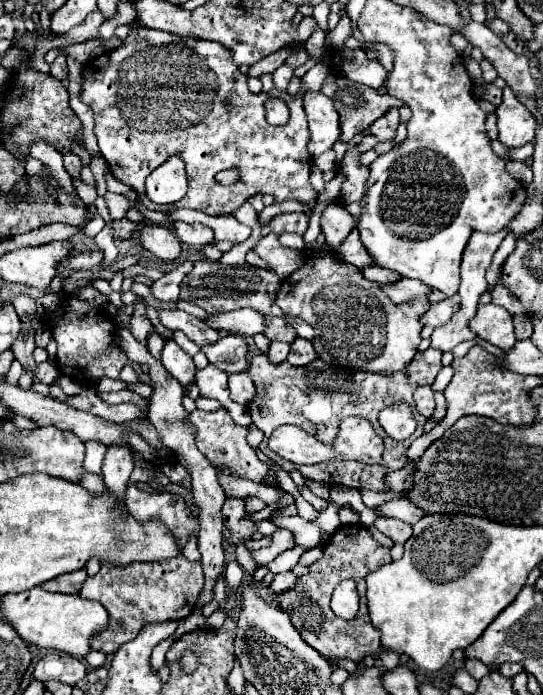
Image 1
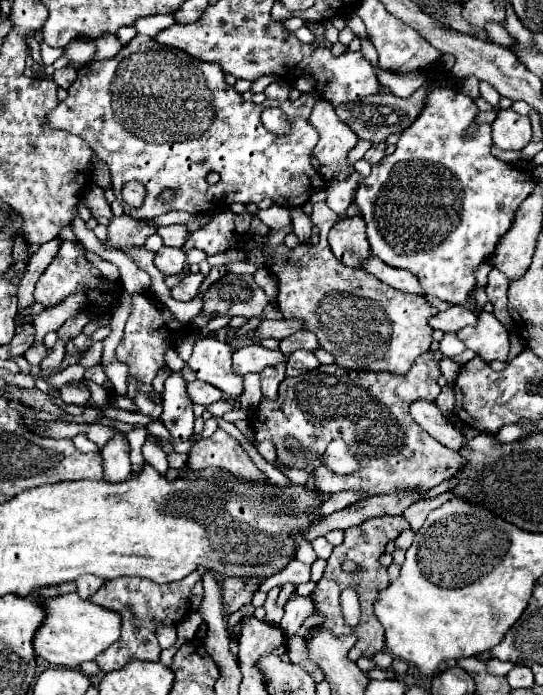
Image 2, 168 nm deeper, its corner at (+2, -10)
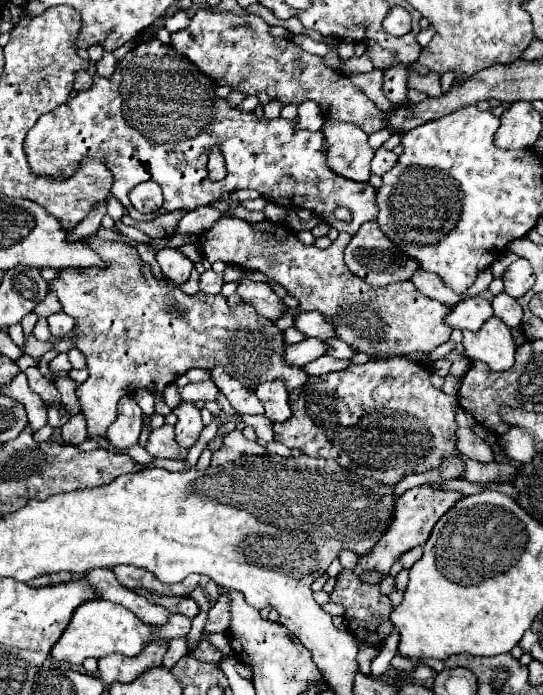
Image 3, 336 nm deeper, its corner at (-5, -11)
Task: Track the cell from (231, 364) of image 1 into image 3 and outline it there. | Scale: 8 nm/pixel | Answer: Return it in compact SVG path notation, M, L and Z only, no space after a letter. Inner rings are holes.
M305 338L299 344L287 344L285 346L285 362L289 366L301 366L303 368L305 364L327 354L327 350L329 350L329 344L325 340Z

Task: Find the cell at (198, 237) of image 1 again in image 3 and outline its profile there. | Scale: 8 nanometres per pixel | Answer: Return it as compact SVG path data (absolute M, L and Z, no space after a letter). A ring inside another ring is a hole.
M221 218L199 236L199 250L209 262L223 260L225 264L267 274L271 280L285 286L291 296L299 298L299 310L321 312L335 326L339 340L375 360L411 352L433 352L447 342L453 328L445 324L443 318L451 308L417 292L413 282L377 288L353 276L344 262L344 249L349 240L351 236L341 232L331 248L319 250L317 246L299 242L287 224L275 224L271 220L251 224L239 218Z

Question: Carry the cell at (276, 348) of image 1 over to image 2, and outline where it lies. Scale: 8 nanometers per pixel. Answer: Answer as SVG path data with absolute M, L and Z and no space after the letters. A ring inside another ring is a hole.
M284 365L278 367L266 367L264 371L260 371L260 379L262 379L262 395L266 399L274 399L278 393L278 385L284 379Z

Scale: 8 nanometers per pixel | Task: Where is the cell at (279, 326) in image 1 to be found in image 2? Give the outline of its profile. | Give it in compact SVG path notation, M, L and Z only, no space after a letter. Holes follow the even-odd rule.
M304 329L280 341L280 351L282 351L284 355L290 355L290 353L296 351L296 349L310 349L310 351L314 351L314 349L318 349L318 347L320 347L320 345L318 345L316 335L314 335L312 331L304 331Z

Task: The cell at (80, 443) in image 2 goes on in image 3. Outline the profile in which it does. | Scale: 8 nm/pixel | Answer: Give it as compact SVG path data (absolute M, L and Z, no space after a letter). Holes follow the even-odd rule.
M89 236L87 242L105 262L111 262L111 266L65 268L51 284L51 290L57 292L63 312L75 318L73 330L63 340L75 340L75 348L87 358L89 378L77 388L77 398L81 402L81 412L87 418L87 430L91 436L107 432L107 426L117 416L117 402L121 396L133 394L137 388L161 394L167 384L171 384L177 376L183 376L189 368L213 368L215 364L221 364L229 376L241 380L241 384L249 390L257 390L259 384L269 380L283 380L287 382L287 390L293 390L309 378L303 368L289 368L289 364L285 364L285 358L281 356L281 352L285 352L283 330L265 316L257 314L253 306L245 302L229 306L227 296L223 294L211 296L197 292L189 296L177 284L155 278L151 266L141 262L133 246L101 240L99 236Z

